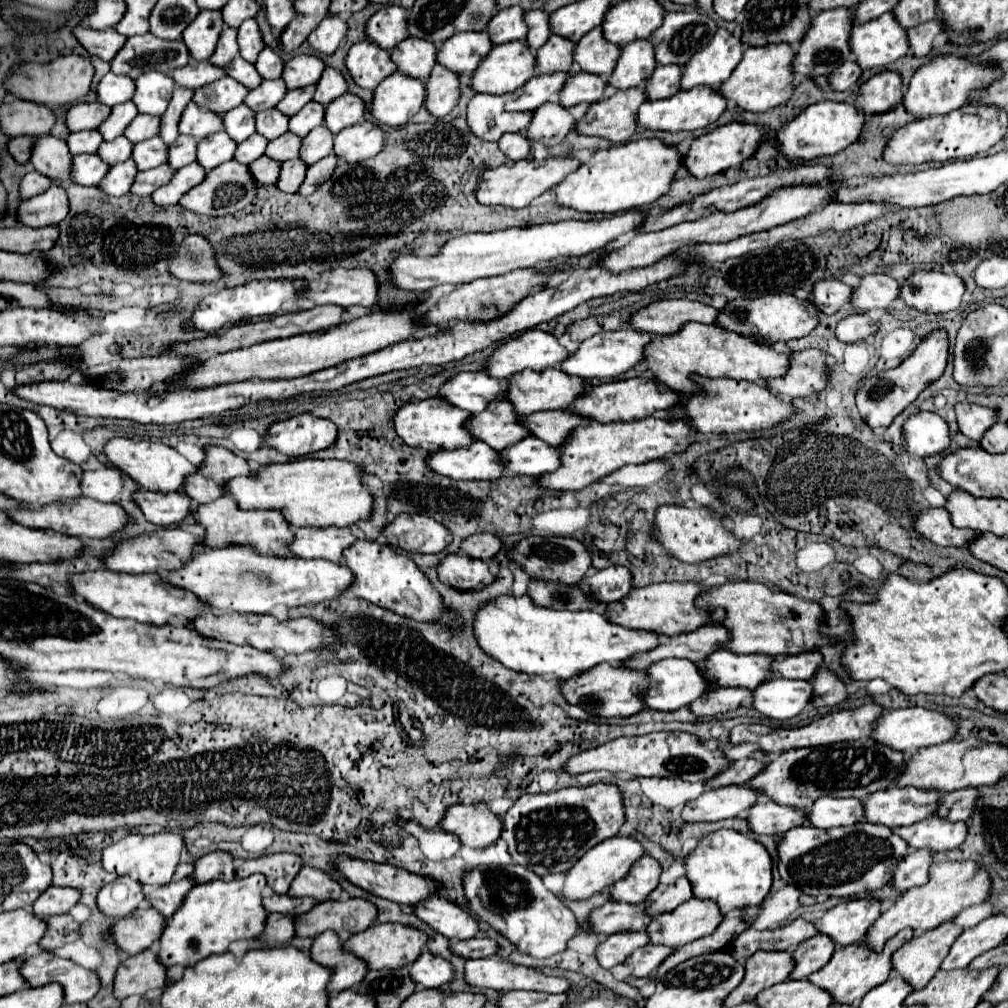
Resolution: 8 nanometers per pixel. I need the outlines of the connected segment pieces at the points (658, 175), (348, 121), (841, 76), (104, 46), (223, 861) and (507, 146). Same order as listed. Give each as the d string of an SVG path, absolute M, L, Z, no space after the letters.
M658 137L626 141L624 145L620 143L598 151L588 163L582 163L580 169L556 185L556 201L558 205L568 205L582 213L618 213L636 209L670 193L680 167L684 167L684 153L666 145Z
M344 93L342 97L338 97L336 101L332 101L326 107L326 117L324 117L324 125L332 131L332 133L340 133L344 127L356 125L364 119L368 107L366 103L352 93Z
M846 61L828 79L830 79L832 89L836 89L836 91L850 91L858 83L860 75L862 75L860 65L856 65L856 61Z
M78 27L74 29L74 35L90 55L96 55L104 61L112 61L112 57L116 57L116 53L124 47L124 41L128 39L128 37L120 37L120 33L116 33L116 29L112 27L102 31Z
M212 851L196 861L196 869L192 873L196 883L206 883L212 879L232 881L236 877L234 857L228 851Z
M506 133L500 141L498 141L500 149L510 155L512 161L518 161L518 159L526 159L530 155L530 147L532 143L528 141L528 137L524 137L522 133Z

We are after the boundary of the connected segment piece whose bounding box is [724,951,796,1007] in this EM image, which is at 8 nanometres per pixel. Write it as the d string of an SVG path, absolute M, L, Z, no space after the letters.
M756 951L746 961L746 977L744 981L728 995L724 1007L734 1007L746 1001L754 1001L754 997L780 981L786 981L794 969L792 953L788 951Z

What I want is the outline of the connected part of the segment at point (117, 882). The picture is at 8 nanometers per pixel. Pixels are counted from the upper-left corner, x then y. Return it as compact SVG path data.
M116 877L98 893L98 909L116 919L130 915L140 901L144 901L142 885L130 877Z

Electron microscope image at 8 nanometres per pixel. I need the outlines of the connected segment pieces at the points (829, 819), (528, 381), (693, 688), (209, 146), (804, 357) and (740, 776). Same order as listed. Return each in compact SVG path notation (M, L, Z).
M820 797L808 809L808 821L814 827L830 829L842 825L854 825L864 819L864 803L856 799L834 799L834 797Z
M528 369L524 373L516 373L516 377L510 377L510 385L508 391L504 393L504 399L512 403L514 413L524 417L544 409L566 409L582 391L584 391L584 379L580 377L570 377L560 369L544 369L544 373L532 373Z
M662 659L648 667L650 685L642 693L648 709L676 711L706 691L706 679L688 659Z
M218 131L206 139L202 139L198 143L198 155L196 155L196 161L208 171L216 165L222 165L230 159L234 159L234 151L236 151L236 141L232 141L228 137L228 133L224 131Z
M816 349L792 351L792 365L788 365L788 373L784 377L774 377L772 381L764 381L768 389L776 389L780 397L808 397L826 387L826 363L824 353Z
M754 751L752 755L748 755L746 759L734 761L726 771L722 771L718 777L714 777L712 781L708 781L710 787L724 787L724 785L744 785L748 783L752 777L756 777L756 773L764 771L764 765L768 763L770 755L764 751Z

